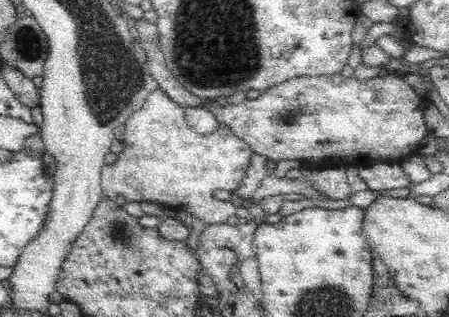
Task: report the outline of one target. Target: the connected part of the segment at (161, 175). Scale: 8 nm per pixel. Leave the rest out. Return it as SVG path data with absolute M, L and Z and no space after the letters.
M159 87L124 124L123 150L113 165L105 165L100 171L103 194L113 199L122 194L126 201L141 202L147 208L157 204L184 206L206 225L225 222L236 215L236 207L230 201L212 201L210 195L214 191L235 193L241 187L254 152L246 141L218 125L206 134L193 131L184 118L184 107L171 102Z

